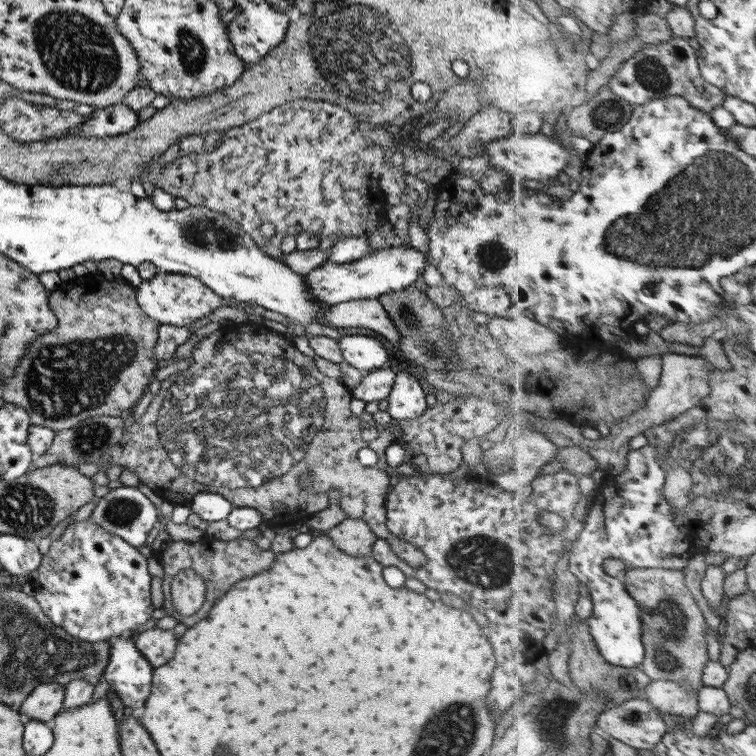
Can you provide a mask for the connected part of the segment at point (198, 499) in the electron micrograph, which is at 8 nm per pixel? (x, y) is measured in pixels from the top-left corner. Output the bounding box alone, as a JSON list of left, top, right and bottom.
[188,490,233,522]

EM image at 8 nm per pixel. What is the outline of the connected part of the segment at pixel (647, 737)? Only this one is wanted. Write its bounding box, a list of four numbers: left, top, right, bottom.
[597,697,668,750]

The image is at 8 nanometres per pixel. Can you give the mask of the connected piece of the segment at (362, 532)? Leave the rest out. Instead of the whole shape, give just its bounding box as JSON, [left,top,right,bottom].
[327,518,378,557]

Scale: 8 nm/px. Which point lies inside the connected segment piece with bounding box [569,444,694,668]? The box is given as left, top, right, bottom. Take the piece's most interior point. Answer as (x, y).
(633, 521)

